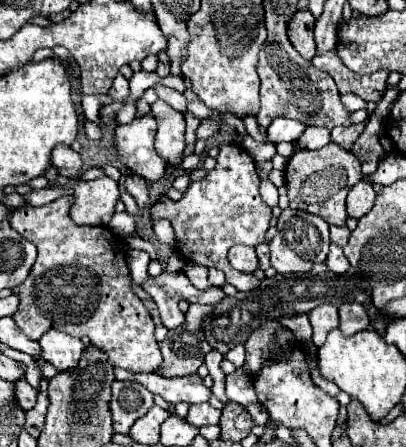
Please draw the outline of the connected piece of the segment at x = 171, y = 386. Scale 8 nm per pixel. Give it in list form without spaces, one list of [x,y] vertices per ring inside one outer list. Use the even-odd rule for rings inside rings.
[[[116,368],[114,374],[118,380],[136,380],[144,384],[152,394],[160,394],[172,406],[178,402],[186,402],[186,404],[206,402],[210,396],[210,390],[204,388],[198,374],[184,378],[170,378],[170,380],[160,374],[134,374],[124,368]]]

